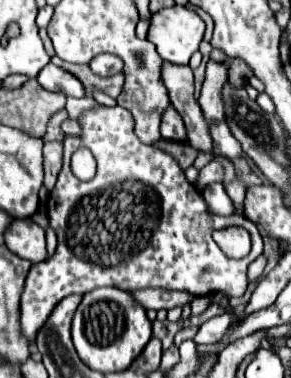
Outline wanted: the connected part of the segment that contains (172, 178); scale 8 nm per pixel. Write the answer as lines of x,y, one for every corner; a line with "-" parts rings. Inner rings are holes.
99,106
91,112
85,112
79,124
83,134
81,138
65,138
63,168
47,200
49,222
57,232
57,250
45,262
31,266
21,296
21,328
29,342
35,342
37,328
45,324
49,312
59,304
59,300
71,294
85,294
99,286
117,286
129,292
143,288
185,290
195,296
209,296
217,290
223,290
229,296
243,296
243,292
247,290
247,266
263,254
263,238
257,226
245,216
209,216
201,194
195,192
195,188
187,182
173,156
137,140
133,132
133,116
129,114
129,110
121,106
-
79,146
87,146
97,160
97,174
89,182
81,182
79,178
75,178
69,168
71,154
-
229,226
245,228
251,236
251,252
241,260
225,256
225,252
211,238
213,230
223,230

